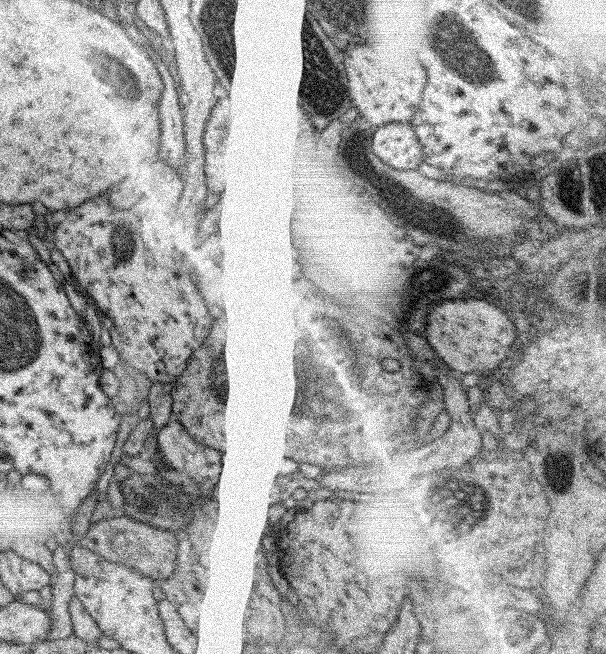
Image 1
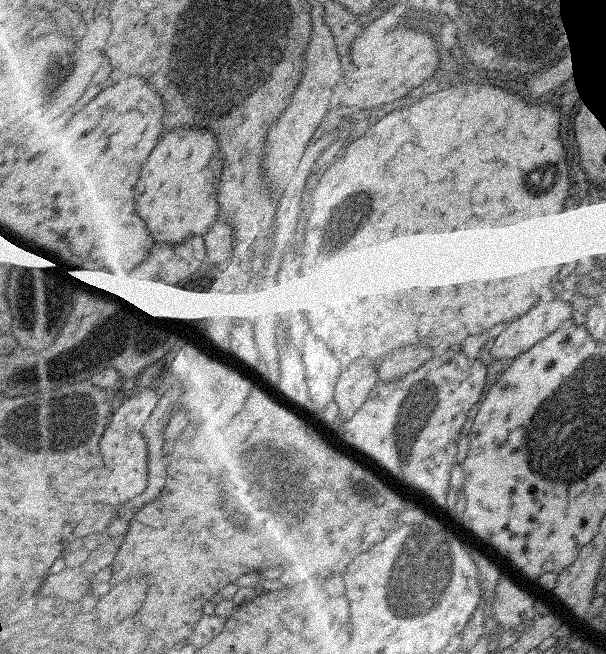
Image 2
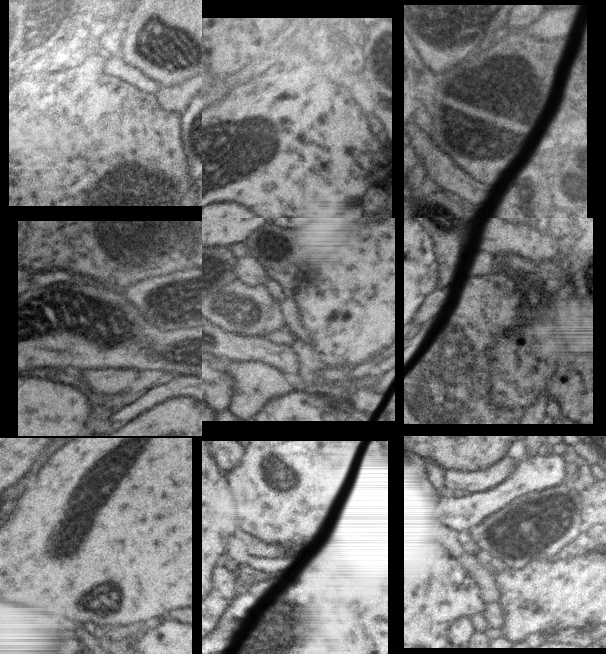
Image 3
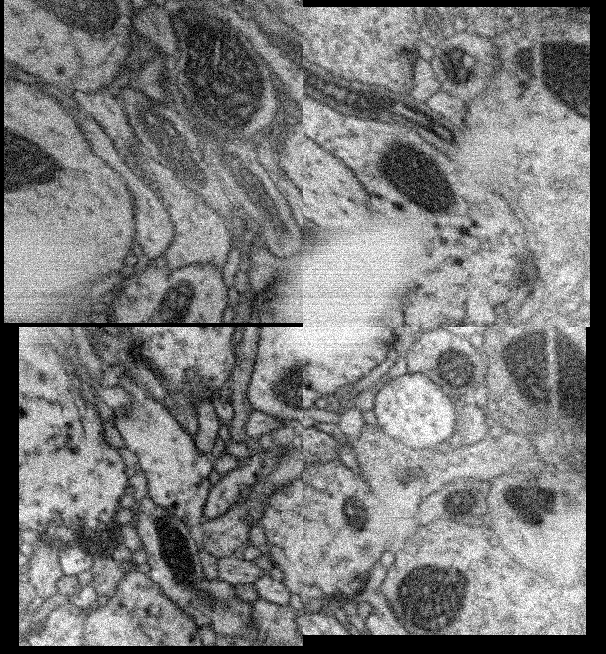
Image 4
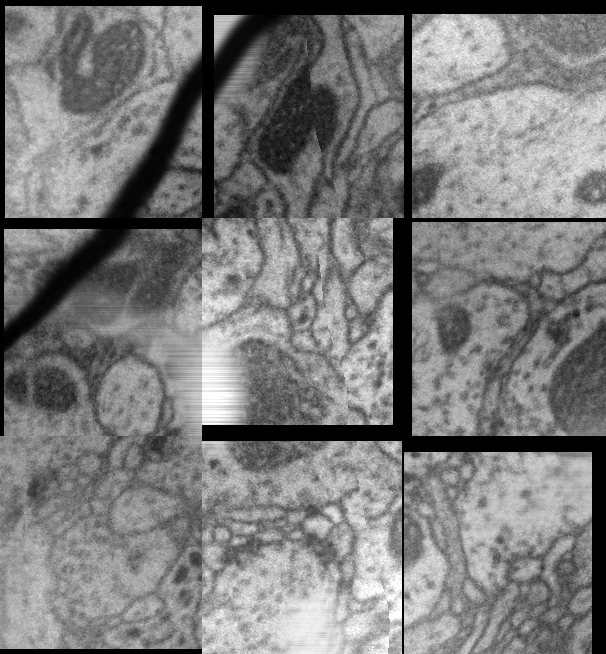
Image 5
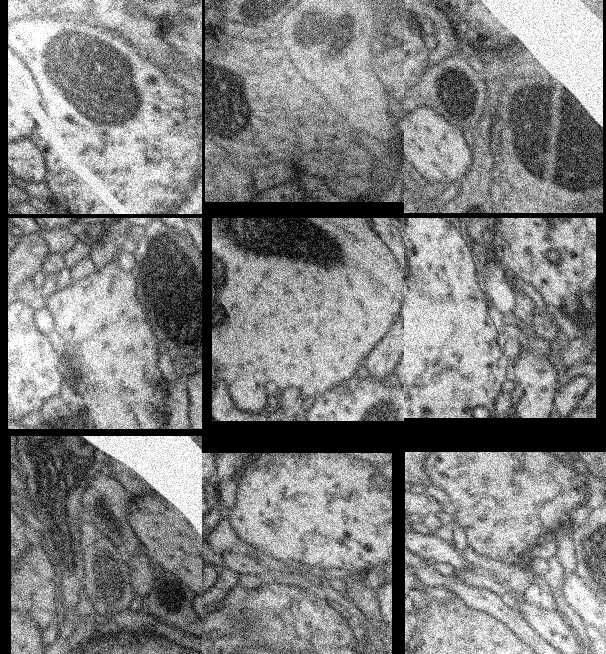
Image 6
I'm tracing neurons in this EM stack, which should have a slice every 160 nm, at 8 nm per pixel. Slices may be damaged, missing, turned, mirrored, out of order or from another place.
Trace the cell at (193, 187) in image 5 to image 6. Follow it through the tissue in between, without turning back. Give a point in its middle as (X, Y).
(21, 158)

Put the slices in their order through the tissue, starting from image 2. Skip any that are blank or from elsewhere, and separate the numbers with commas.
2, 5, 1, 3, 6, 4

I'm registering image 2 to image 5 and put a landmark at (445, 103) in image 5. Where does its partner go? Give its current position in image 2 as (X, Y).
(400, 103)

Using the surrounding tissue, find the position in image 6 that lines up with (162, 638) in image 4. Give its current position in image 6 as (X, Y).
(125, 326)

